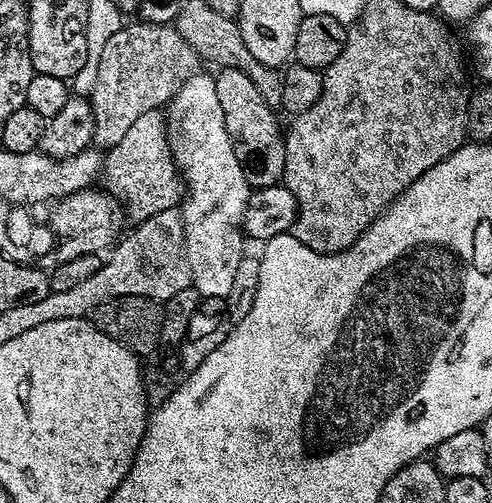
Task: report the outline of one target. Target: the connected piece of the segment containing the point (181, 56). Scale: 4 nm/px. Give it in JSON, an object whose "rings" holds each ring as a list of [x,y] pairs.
{"rings":[[[142,19],[136,22],[136,25],[124,24],[123,28],[117,31],[117,35],[112,35],[109,43],[105,43],[105,47],[98,50],[97,83],[93,83],[89,100],[93,107],[94,144],[99,147],[121,143],[121,138],[129,132],[129,127],[133,127],[140,115],[145,115],[145,111],[162,110],[197,69],[197,56],[194,50],[178,34],[174,24],[154,25]]]}

